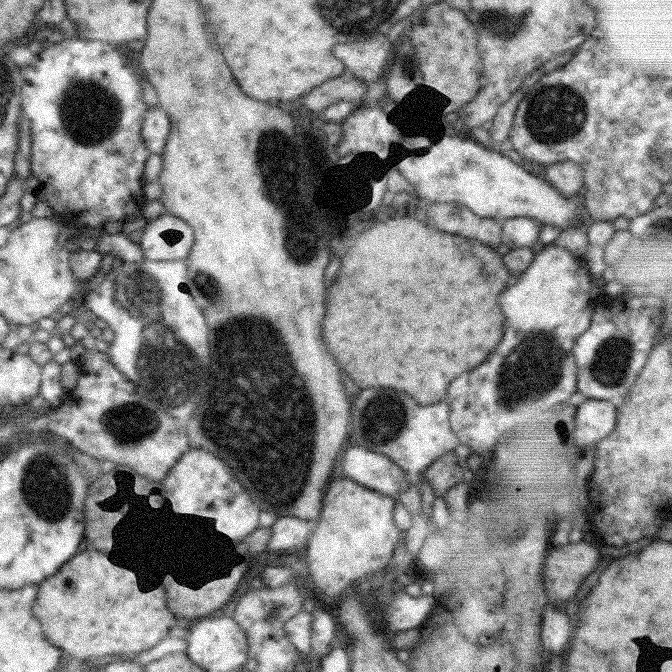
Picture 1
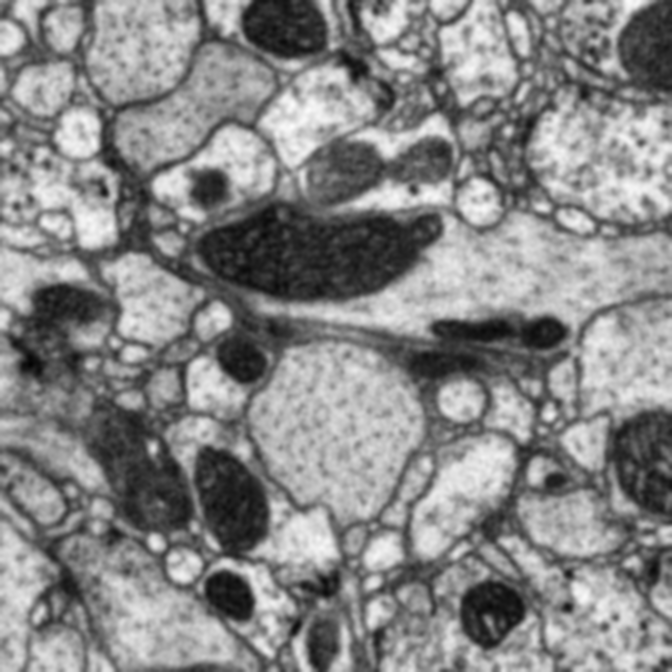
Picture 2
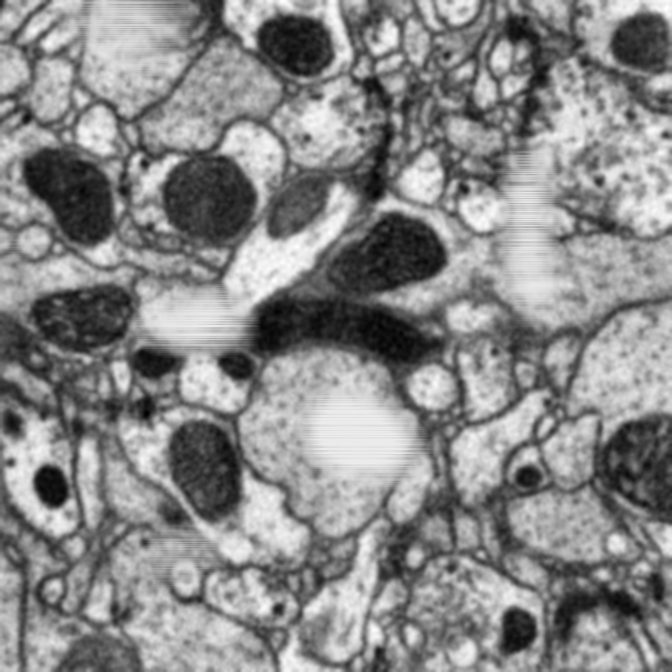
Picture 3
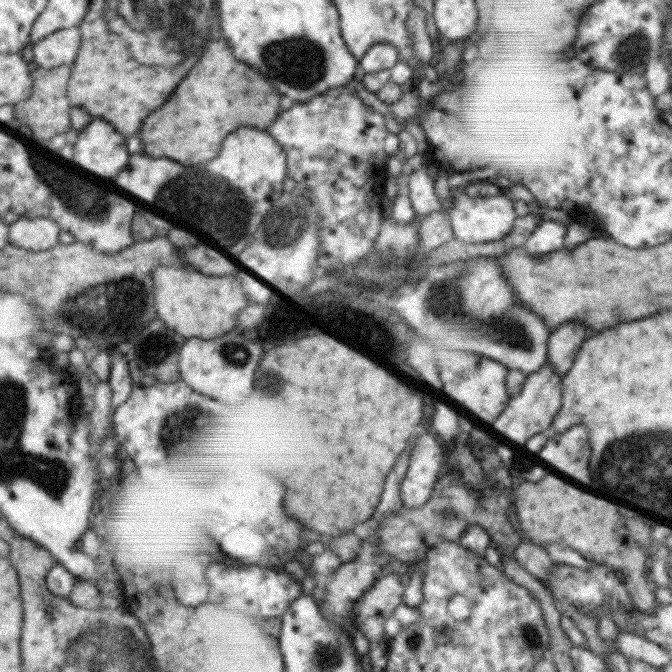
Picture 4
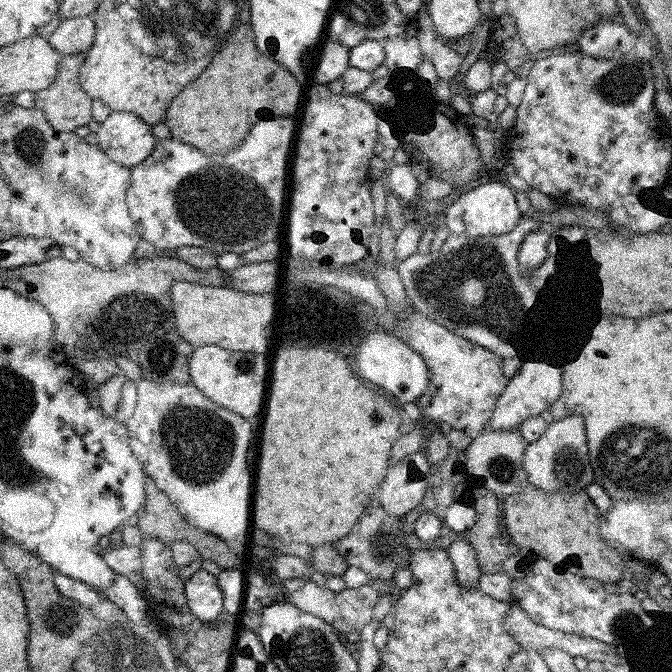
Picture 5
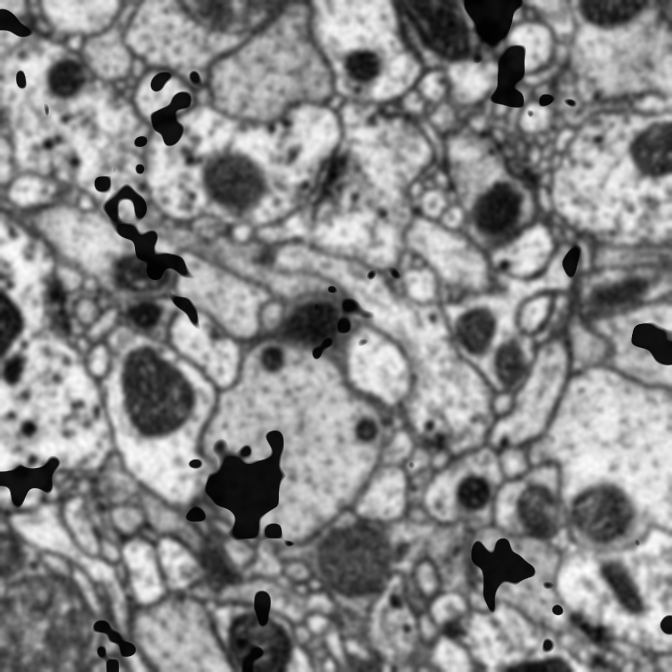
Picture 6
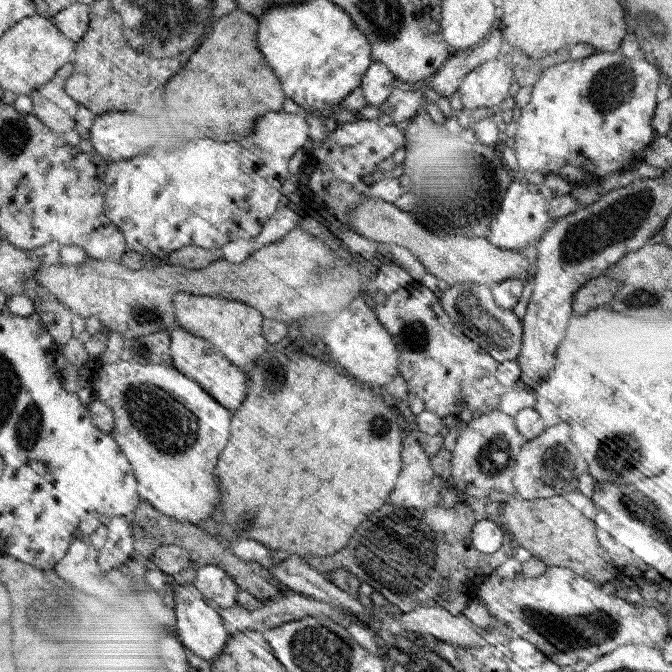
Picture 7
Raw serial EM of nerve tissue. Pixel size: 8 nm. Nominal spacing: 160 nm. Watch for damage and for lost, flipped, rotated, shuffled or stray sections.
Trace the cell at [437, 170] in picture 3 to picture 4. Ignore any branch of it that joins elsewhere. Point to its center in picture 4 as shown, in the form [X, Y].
[424, 196]

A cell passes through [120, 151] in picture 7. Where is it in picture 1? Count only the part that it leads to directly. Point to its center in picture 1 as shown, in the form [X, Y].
[219, 644]

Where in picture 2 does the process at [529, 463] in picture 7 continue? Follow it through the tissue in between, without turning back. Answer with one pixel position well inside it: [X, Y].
[585, 442]

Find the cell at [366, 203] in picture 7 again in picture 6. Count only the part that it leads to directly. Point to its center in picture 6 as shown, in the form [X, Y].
[456, 260]

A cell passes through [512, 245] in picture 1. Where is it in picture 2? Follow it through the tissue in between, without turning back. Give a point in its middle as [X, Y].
[386, 549]

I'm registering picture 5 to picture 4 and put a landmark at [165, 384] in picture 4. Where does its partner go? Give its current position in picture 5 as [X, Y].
[176, 394]

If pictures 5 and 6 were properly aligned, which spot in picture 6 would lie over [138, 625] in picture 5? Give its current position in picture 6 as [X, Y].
[71, 574]

